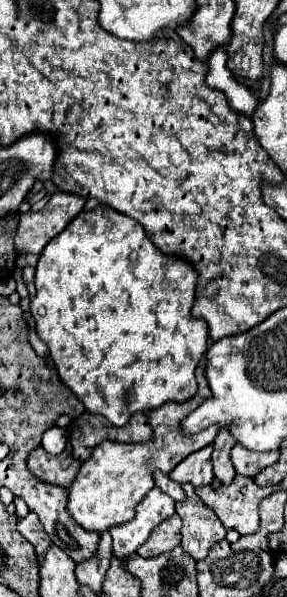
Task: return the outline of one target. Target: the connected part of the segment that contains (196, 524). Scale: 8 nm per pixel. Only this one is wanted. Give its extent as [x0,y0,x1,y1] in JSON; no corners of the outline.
[175,484,225,560]

